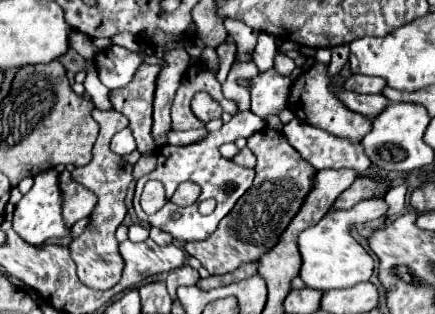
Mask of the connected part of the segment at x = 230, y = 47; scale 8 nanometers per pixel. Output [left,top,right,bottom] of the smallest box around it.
[217,42,237,82]

